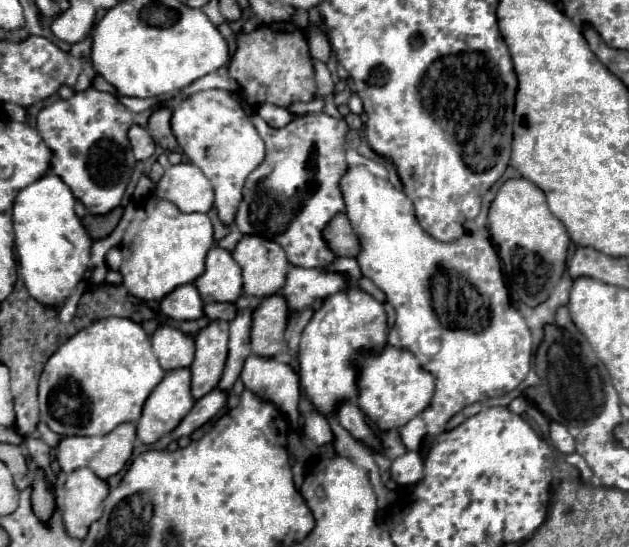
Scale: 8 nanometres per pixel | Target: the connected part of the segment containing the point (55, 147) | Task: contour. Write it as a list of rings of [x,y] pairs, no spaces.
[[[95,88],[77,92],[67,100],[45,106],[37,116],[37,130],[51,150],[51,172],[73,188],[75,198],[91,214],[107,214],[121,206],[127,190],[127,176],[133,172],[135,158],[127,140],[133,114],[109,92]]]

